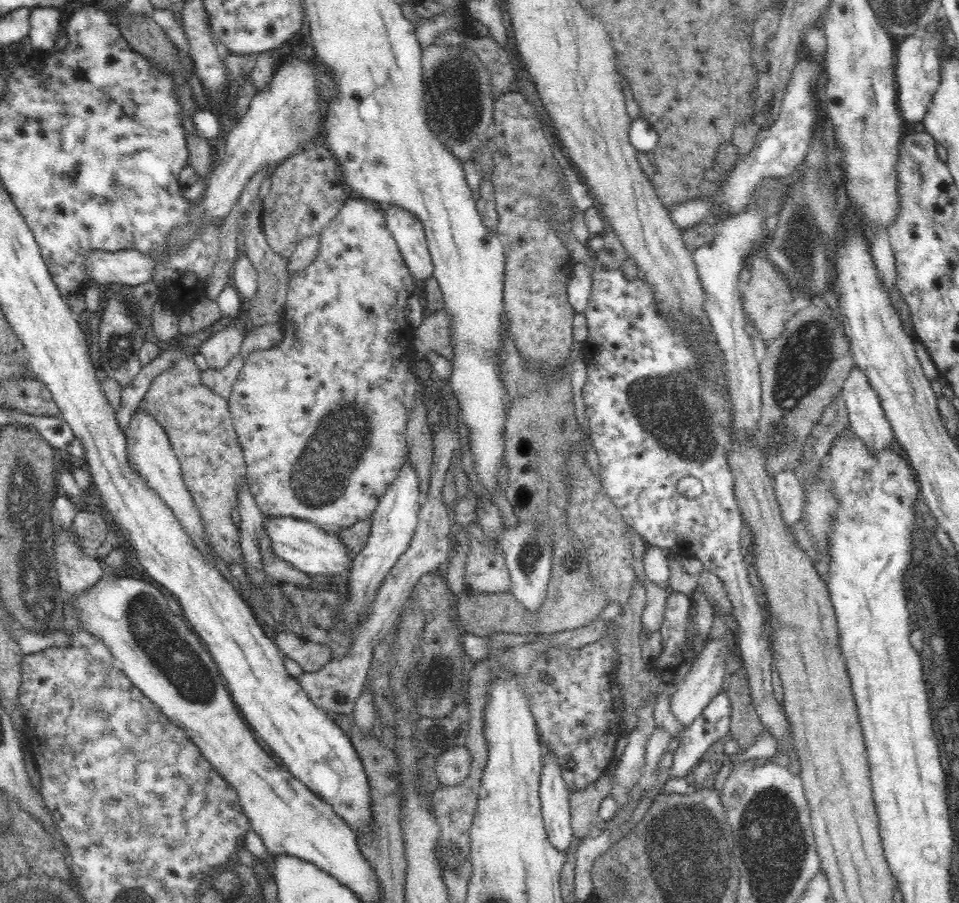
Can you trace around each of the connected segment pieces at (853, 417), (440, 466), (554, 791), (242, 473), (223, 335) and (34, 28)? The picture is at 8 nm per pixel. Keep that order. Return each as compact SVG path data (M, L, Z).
M857 366L852 367L844 381L840 396L843 397L843 401L847 406L851 432L863 440L864 446L870 452L880 454L884 448L892 446L895 436L891 424L886 419L886 413L881 407L879 396L877 396L872 385L867 380L868 377Z
M447 409L448 422L442 422L433 427L433 454L432 466L430 466L430 484L428 492L423 496L420 510L418 512L418 522L416 530L411 538L406 552L396 561L390 572L384 577L382 584L377 588L374 602L371 606L369 618L364 620L358 628L358 633L354 636L353 645L349 653L340 659L330 659L318 672L304 672L297 677L298 683L310 700L320 709L326 712L342 713L352 715L356 699L361 695L362 687L365 685L366 674L370 668L374 646L380 642L390 628L394 626L396 620L401 616L403 607L408 602L413 588L420 580L420 577L427 572L434 571L446 562L454 548L451 542L453 519L443 501L442 487L445 483L445 476L450 468L450 460L454 456L454 451L460 448L460 434L458 433L458 422L463 422L460 411L451 413Z
M544 747L539 799L542 804L544 827L554 848L568 854L573 831L569 795L557 757Z
M180 356L174 366L156 376L139 409L156 417L165 428L176 453L182 478L200 511L212 551L227 565L242 565L241 540L230 512L238 506L238 484L246 476L246 463L230 415L229 401L204 386L192 356Z
M228 326L222 332L214 333L200 346L198 352L206 359L208 367L221 369L240 352L245 336L246 333L238 326Z
M34 7L30 12L29 42L32 52L48 51L54 48L60 38L60 12L58 8Z

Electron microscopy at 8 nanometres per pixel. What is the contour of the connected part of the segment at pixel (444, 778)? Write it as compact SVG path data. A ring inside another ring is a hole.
M457 746L440 755L436 762L436 779L442 786L460 785L470 774L472 757L470 751L464 746Z

